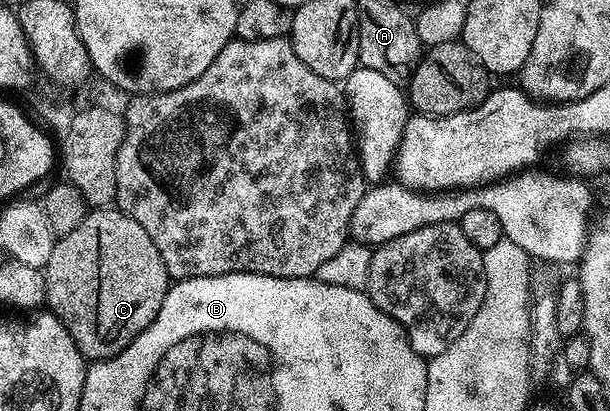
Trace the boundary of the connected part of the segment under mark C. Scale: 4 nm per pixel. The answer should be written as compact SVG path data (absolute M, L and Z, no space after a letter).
M117 207L87 212L80 227L61 234L44 272L49 312L65 323L78 350L91 362L116 356L144 332L172 284L148 231Z

